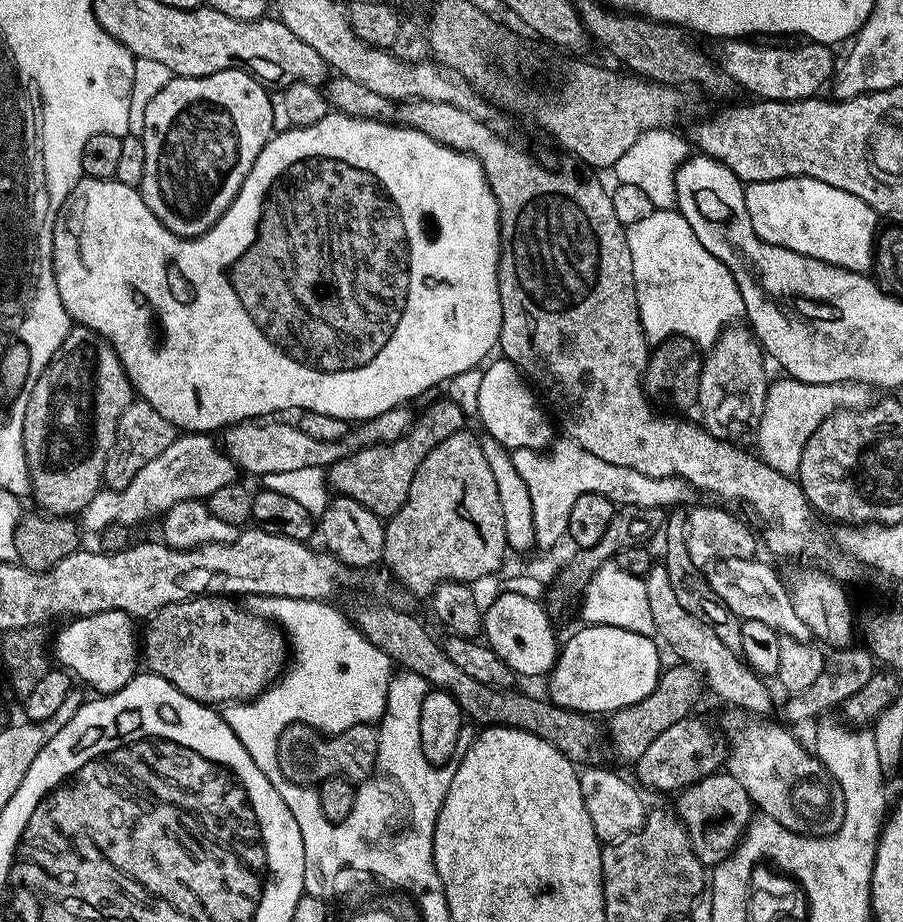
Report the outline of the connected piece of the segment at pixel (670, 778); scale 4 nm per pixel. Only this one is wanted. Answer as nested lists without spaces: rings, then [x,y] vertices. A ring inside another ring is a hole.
[[[691,716],[676,722],[665,733],[658,734],[653,744],[634,762],[635,779],[645,788],[660,792],[681,791],[704,777],[712,776],[719,771],[726,760],[726,744],[710,729],[709,724]]]

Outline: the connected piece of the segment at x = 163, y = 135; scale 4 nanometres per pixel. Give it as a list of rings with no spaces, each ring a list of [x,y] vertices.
[[[237,68],[209,76],[178,76],[169,81],[165,88],[153,94],[152,101],[144,108],[142,139],[146,146],[146,171],[142,173],[140,197],[166,230],[175,236],[191,238],[208,232],[222,218],[258,154],[272,139],[270,92],[255,76]]]

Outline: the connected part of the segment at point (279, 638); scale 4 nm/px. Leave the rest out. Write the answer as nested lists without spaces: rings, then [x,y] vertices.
[[[193,596],[190,600],[175,600],[166,606],[162,606],[147,617],[146,624],[148,629],[142,632],[142,656],[148,659],[148,664],[153,673],[162,678],[166,678],[166,682],[173,684],[178,690],[182,690],[182,694],[186,694],[190,698],[194,698],[200,704],[209,706],[227,706],[237,702],[253,700],[259,696],[261,692],[267,692],[272,687],[274,681],[283,673],[286,667],[286,636],[283,631],[271,619],[265,618],[263,615],[255,616],[252,612],[247,612],[244,608],[239,608],[237,601],[232,598],[222,596]]]

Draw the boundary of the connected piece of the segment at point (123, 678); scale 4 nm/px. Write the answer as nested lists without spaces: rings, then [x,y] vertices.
[[[106,610],[89,616],[77,616],[69,619],[68,624],[57,636],[54,636],[54,660],[61,669],[70,670],[77,681],[85,680],[95,691],[100,694],[117,692],[122,686],[128,685],[132,677],[137,675],[136,656],[138,660],[138,628],[134,625],[133,617],[122,610]]]

